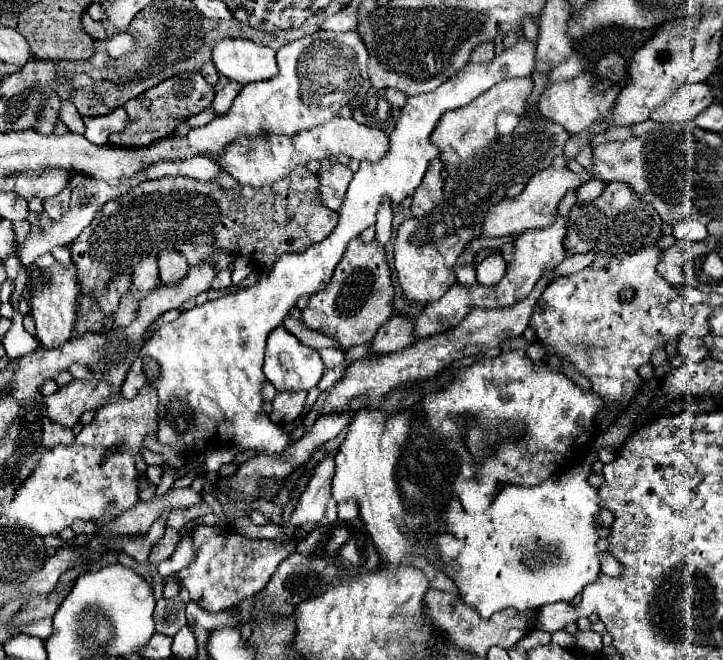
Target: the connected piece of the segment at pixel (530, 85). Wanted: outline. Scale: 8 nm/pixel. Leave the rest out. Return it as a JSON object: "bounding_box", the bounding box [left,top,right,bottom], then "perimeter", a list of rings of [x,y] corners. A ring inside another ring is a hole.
{"bounding_box":[432,76,534,166],"perimeter":[[[530,76],[502,80],[502,82],[498,82],[498,86],[492,86],[490,90],[486,90],[486,94],[480,94],[470,106],[446,112],[442,116],[442,122],[436,126],[434,136],[432,136],[432,142],[436,146],[440,146],[440,150],[442,150],[442,160],[446,164],[458,166],[466,158],[474,156],[474,152],[478,152],[486,144],[490,144],[496,138],[496,126],[494,126],[496,114],[502,110],[510,110],[514,114],[524,114],[526,104],[528,104],[528,96],[532,94],[532,90],[534,90],[534,82]]]}

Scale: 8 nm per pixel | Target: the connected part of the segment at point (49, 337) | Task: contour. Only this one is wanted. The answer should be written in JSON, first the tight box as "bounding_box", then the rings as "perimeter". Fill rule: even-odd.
{"bounding_box":[30,262,80,348],"perimeter":[[[60,262],[46,268],[42,282],[30,288],[30,314],[34,316],[36,322],[36,338],[44,348],[58,348],[72,338],[74,322],[76,322],[74,304],[78,294],[80,294],[78,268],[74,264],[64,266]]]}

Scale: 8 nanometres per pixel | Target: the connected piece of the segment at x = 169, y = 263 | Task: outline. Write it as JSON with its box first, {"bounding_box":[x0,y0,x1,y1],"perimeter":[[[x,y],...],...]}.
{"bounding_box":[158,250,188,284],"perimeter":[[[162,250],[158,254],[158,272],[162,284],[174,284],[186,276],[188,262],[178,250]]]}

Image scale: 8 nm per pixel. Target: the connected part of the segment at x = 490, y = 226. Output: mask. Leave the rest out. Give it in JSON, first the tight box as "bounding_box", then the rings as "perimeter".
{"bounding_box":[482,168,586,238],"perimeter":[[[546,168],[530,178],[526,188],[516,198],[504,198],[484,218],[484,230],[482,236],[486,238],[500,238],[510,234],[522,234],[530,228],[544,228],[550,226],[556,218],[556,206],[566,196],[568,190],[578,190],[586,178],[580,178],[582,182],[576,182],[576,174],[570,168]]]}

